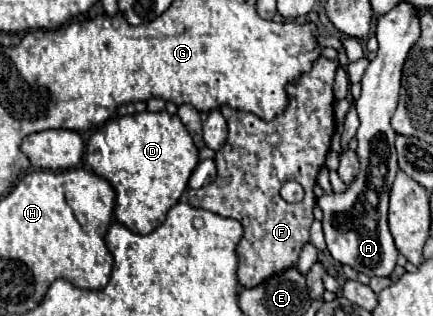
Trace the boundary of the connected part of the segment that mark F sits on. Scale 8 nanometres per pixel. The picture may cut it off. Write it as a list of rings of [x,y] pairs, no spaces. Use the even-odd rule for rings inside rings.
[[[315,59],[309,71],[297,81],[287,83],[285,91],[289,103],[273,121],[263,121],[253,113],[237,111],[227,105],[219,109],[227,119],[229,137],[215,155],[217,179],[197,191],[189,191],[187,203],[243,225],[243,237],[237,245],[237,279],[245,289],[257,287],[289,267],[295,267],[303,245],[309,243],[309,227],[317,203],[313,185],[317,183],[319,169],[325,165],[325,155],[335,131],[333,81],[337,69],[341,69],[337,59]],[[287,181],[303,185],[305,199],[301,203],[287,203],[281,199],[279,189]]]

